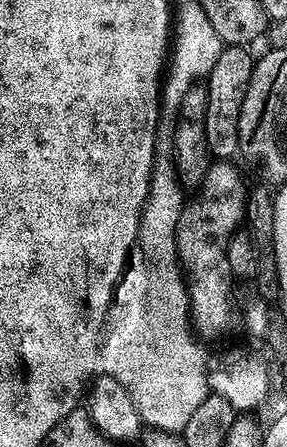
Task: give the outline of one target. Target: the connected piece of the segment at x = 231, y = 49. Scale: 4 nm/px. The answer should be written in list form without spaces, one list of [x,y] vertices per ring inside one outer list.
[[[227,45],[222,50],[220,59],[216,59],[216,67],[205,78],[206,118],[204,119],[204,135],[209,156],[214,159],[234,159],[240,150],[240,111],[244,107],[244,95],[248,95],[248,83],[254,74],[256,57],[244,45]]]

